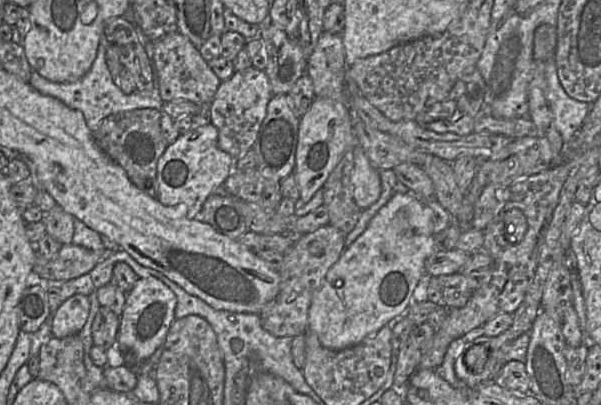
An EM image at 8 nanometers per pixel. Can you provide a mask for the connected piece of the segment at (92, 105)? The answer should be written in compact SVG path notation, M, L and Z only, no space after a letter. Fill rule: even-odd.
M133 25L133 26L138 35L139 42L143 46L148 56L148 59L151 63L151 67L153 71L152 91L138 91L135 89L130 94L125 94L121 91L121 89L114 82L114 79L112 78L107 68L105 54L106 54L106 49L110 44L107 38L104 36L104 34L102 34L100 38L99 45L97 48L96 58L90 70L81 79L73 83L57 83L43 78L37 72L32 70L29 84L39 93L46 96L54 97L62 101L69 108L82 112L85 118L86 124L91 132L95 132L99 128L100 122L105 117L111 114L131 111L135 109L143 109L143 108L153 108L161 111L163 108L164 102L161 99L159 94L157 73L153 63L155 41L152 41L150 39L145 39L142 36L142 33L138 29L138 27L136 25Z

